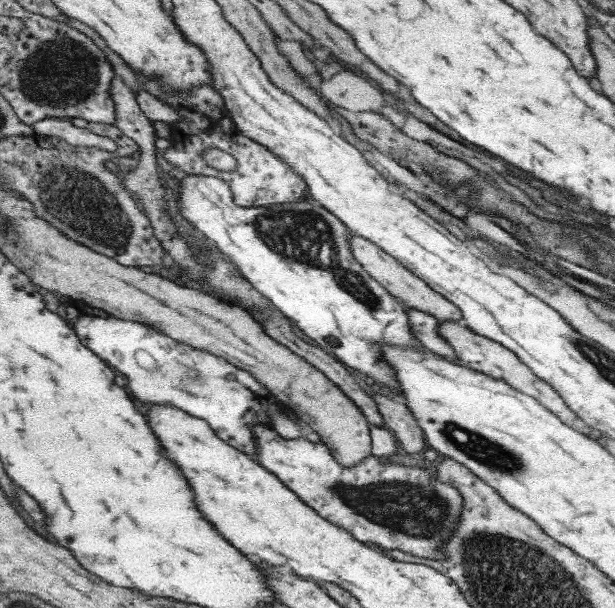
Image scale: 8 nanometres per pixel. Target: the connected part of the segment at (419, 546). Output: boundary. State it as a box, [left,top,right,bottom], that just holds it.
[252,425,465,559]

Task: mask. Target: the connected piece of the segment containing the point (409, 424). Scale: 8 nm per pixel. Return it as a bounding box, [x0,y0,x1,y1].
[373,393,427,454]

